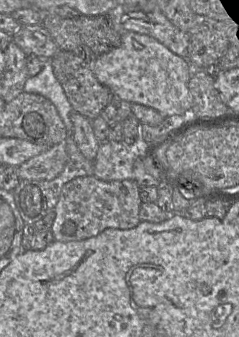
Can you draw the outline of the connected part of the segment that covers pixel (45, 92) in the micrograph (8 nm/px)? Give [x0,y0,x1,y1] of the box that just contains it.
[23,60,73,135]

